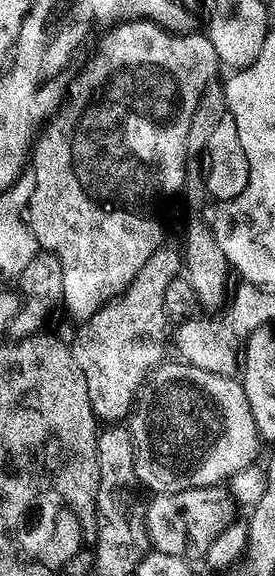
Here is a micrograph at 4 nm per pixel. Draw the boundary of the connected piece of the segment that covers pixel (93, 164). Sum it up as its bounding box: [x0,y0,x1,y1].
[26,19,218,321]

